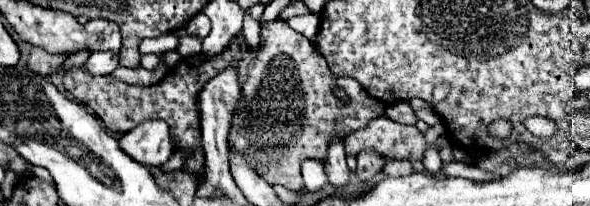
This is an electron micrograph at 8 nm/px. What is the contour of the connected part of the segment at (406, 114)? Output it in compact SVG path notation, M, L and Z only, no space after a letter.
M395 102L395 104L387 106L387 116L399 124L415 124L417 122L417 118L407 102Z

